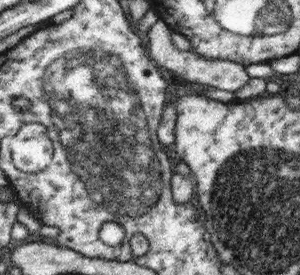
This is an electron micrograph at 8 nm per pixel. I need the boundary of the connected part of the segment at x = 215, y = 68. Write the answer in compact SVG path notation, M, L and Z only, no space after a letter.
M157 19L146 33L146 41L148 41L148 51L151 58L160 64L160 67L172 71L177 81L190 83L194 86L210 87L221 89L222 91L236 91L240 89L251 77L246 75L245 66L228 61L228 60L211 60L200 57L194 52L182 52L172 44L170 40L169 27L160 19Z

